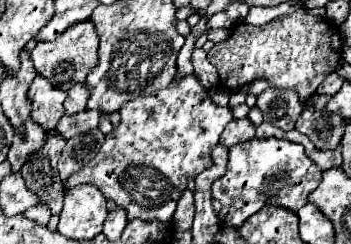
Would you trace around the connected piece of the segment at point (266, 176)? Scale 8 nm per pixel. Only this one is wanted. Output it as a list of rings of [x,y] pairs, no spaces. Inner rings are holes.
[[[252,139],[230,149],[226,173],[214,181],[212,197],[220,201],[222,209],[218,219],[222,225],[240,227],[248,217],[252,217],[260,207],[268,203],[282,205],[290,211],[298,211],[308,203],[308,195],[318,187],[322,171],[306,155],[304,147],[286,139]]]

